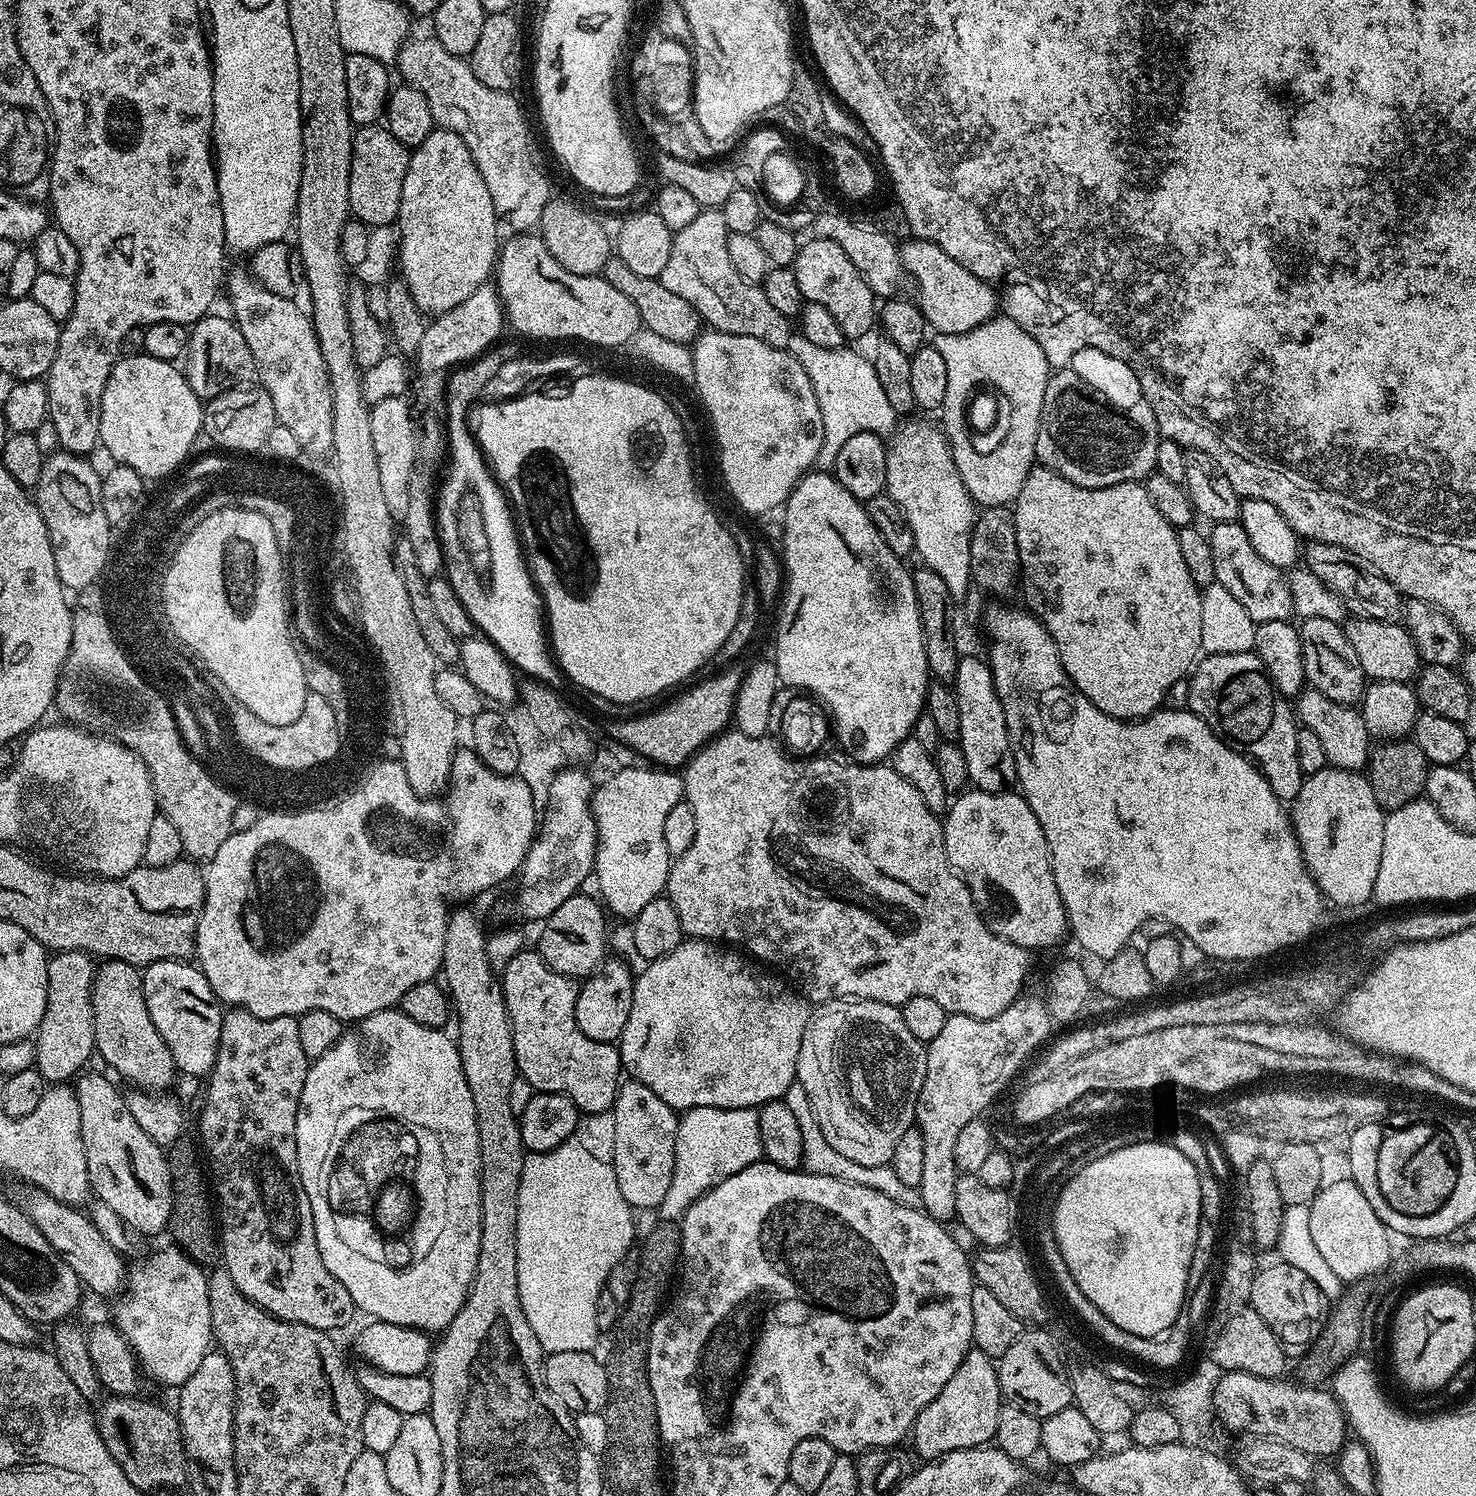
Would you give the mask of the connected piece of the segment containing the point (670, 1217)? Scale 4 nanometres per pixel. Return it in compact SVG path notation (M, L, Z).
M694 1107L687 1109L679 1119L675 1138L675 1166L673 1181L666 1198L660 1203L658 1214L663 1221L676 1222L683 1219L687 1210L700 1196L728 1177L757 1163L762 1157L761 1135L758 1127L758 1110L753 1108Z

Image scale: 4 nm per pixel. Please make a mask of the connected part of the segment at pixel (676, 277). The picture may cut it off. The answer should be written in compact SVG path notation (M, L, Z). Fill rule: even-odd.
M701 210L690 226L682 226L682 230L673 235L666 270L659 276L662 286L686 298L709 329L758 338L775 348L787 349L794 335L794 328L788 325L791 324L789 317L778 314L778 310L770 306L763 287L746 282L746 278L734 270L730 263L728 233L726 218L722 218L719 210Z

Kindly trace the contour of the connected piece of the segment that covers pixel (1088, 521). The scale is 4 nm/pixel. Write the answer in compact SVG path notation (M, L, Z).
M1043 466L1032 467L1026 482L1022 482L1022 490L1018 490L1018 498L1014 502L1014 515L1018 534L1020 576L1022 588L1024 584L1024 600L1028 603L1025 604L1027 611L1031 612L1050 634L1062 666L1072 679L1072 687L1090 702L1094 702L1098 710L1119 720L1142 720L1152 715L1167 701L1164 699L1167 698L1168 691L1191 673L1202 652L1202 589L1196 585L1194 578L1190 578L1190 570L1186 570L1186 562L1182 559L1182 549L1178 546L1176 537L1177 529L1172 527L1169 520L1162 518L1162 514L1158 514L1158 506L1150 502L1150 494L1144 489L1143 483L1129 482L1105 488L1083 488Z

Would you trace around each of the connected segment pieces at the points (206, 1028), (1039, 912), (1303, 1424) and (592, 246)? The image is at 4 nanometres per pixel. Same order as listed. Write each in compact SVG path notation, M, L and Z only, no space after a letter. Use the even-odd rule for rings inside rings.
M159 960L147 965L143 969L142 975L146 1010L150 1010L150 1022L154 1022L158 1034L162 1034L162 1042L166 1042L177 1069L183 1075L185 1072L188 1076L207 1077L216 1064L220 1031L224 1021L221 1002L214 994L210 982L206 982L204 973L195 963L185 962L184 960Z
M965 791L951 801L942 823L946 858L952 869L963 878L973 896L983 898L988 892L988 884L993 884L998 891L1005 892L1012 899L1012 913L1005 918L1002 929L1007 939L1020 948L1035 950L1058 943L1063 938L1064 932L1066 936L1069 931L1068 915L1058 894L1058 886L1054 882L1052 855L1048 852L1048 843L1042 834L1042 826L1038 826L1038 818L1034 818L1034 810L1030 810L1030 806L1019 791Z
M1227 1372L1219 1377L1217 1395L1222 1402L1218 1408L1224 1408L1224 1417L1221 1420L1228 1420L1228 1424L1248 1424L1248 1431L1251 1428L1264 1428L1264 1438L1271 1437L1271 1439L1286 1442L1313 1458L1335 1457L1350 1436L1344 1411L1340 1409L1335 1395L1328 1390L1323 1392L1320 1388L1307 1388L1304 1384L1291 1384L1288 1378L1267 1380L1245 1372Z
M552 198L542 210L538 225L538 235L544 241L546 250L550 250L552 257L570 274L595 276L603 273L606 262L614 255L614 240L590 213L568 200Z

